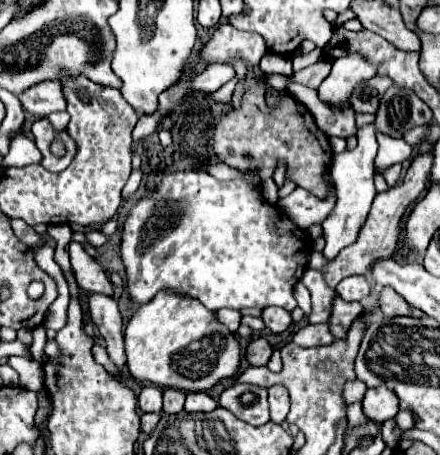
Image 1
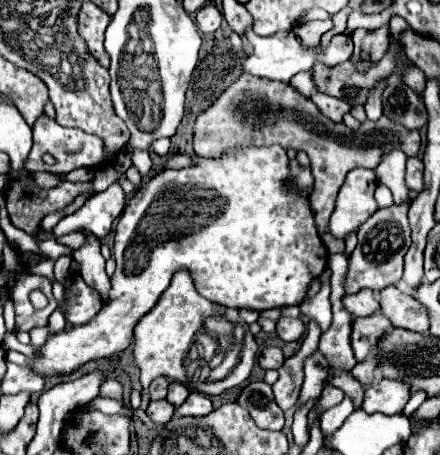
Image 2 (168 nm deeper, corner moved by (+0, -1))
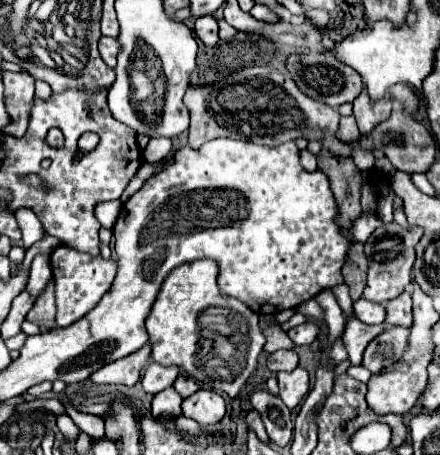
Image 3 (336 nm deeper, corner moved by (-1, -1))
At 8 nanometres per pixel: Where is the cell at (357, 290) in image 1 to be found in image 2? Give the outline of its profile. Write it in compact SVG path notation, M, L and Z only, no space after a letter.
M362 289L362 291L356 293L356 295L346 295L342 301L344 301L344 307L346 307L354 317L374 315L376 311L380 311L380 303L378 303L374 291Z

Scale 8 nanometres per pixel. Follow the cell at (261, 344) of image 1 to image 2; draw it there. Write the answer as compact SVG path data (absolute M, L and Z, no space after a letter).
M266 347L258 361L262 369L280 369L284 363L284 353L278 347Z

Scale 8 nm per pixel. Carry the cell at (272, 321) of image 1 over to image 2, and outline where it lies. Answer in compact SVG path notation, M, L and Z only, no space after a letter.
M280 317L276 333L284 341L298 341L306 333L306 325L302 319L290 319L290 317Z

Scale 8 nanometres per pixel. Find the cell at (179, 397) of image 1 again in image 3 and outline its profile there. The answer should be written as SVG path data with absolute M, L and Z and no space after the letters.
M183 373L175 379L173 387L175 387L175 391L177 391L183 399L187 399L189 395L193 395L193 393L199 389L199 385L197 385L191 377L187 377L187 375L183 375Z

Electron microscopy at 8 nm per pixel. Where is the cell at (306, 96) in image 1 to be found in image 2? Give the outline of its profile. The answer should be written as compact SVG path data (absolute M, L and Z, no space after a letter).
M316 93L312 95L312 101L318 105L318 109L332 121L342 121L342 117L350 111L350 105L342 99L334 99L330 95L324 95L324 93Z

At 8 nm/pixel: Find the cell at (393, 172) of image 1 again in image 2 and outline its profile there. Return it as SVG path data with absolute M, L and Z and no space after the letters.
M408 159L406 185L410 187L410 195L418 195L418 191L422 191L422 159Z

